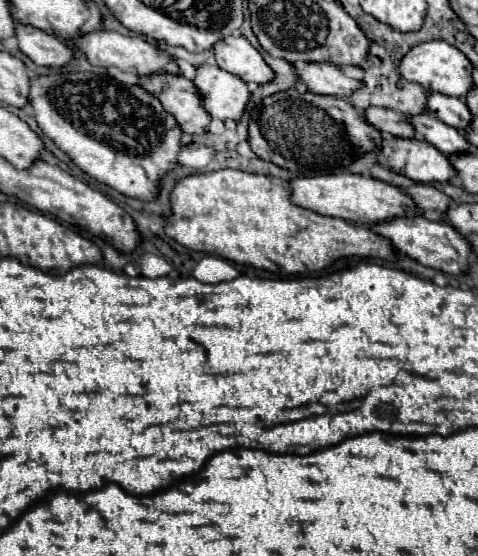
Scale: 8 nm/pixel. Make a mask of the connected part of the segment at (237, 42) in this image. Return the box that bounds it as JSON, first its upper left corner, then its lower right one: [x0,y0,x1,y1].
[213,34,275,84]

